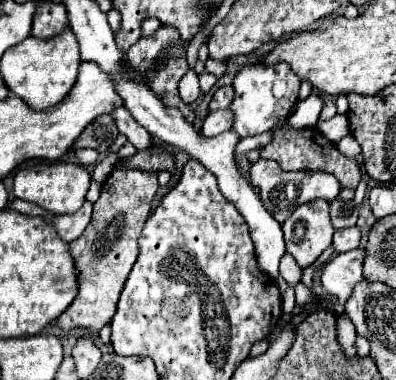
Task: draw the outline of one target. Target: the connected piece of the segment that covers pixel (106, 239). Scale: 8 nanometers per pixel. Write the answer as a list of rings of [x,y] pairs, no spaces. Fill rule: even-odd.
[[[113,167],[111,175],[103,183],[101,197],[93,205],[91,223],[87,225],[83,235],[69,245],[77,267],[79,293],[77,299],[57,319],[61,329],[69,331],[81,327],[99,333],[99,329],[113,319],[121,289],[127,281],[131,267],[135,265],[139,253],[137,239],[141,235],[157,189],[157,173],[129,167]]]

